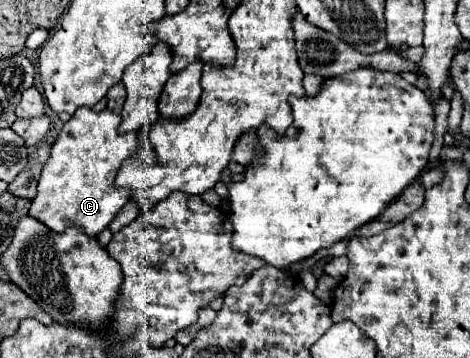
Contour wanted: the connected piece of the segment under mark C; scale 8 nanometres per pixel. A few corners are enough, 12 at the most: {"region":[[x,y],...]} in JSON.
{"region":[[81,107],[61,129],[29,215],[97,237],[129,201],[139,147],[121,117]]}

